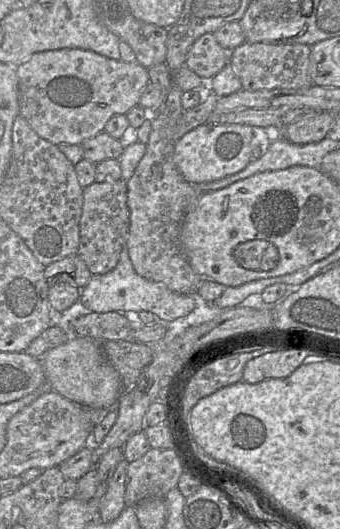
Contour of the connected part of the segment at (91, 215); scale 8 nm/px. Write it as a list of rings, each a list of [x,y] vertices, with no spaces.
[[[123,179],[93,182],[83,188],[83,207],[79,222],[80,242],[78,254],[92,275],[105,274],[113,270],[126,247],[129,232],[129,209],[127,185]]]

